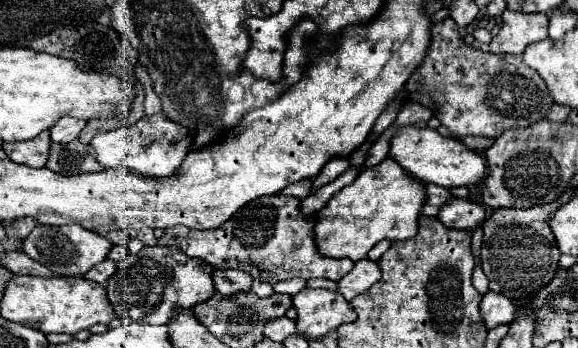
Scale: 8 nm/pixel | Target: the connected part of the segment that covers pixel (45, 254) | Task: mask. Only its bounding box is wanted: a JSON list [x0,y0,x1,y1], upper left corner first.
[22,223,112,277]

